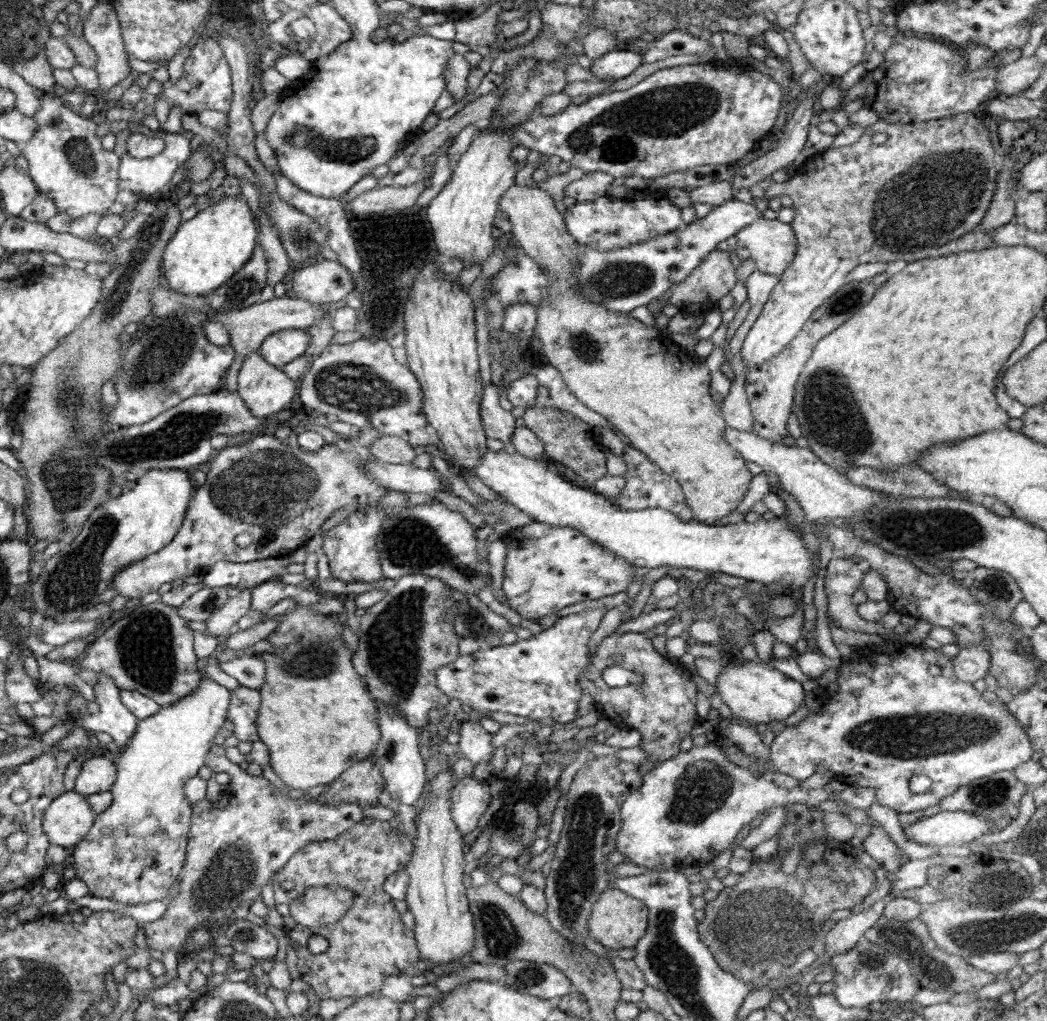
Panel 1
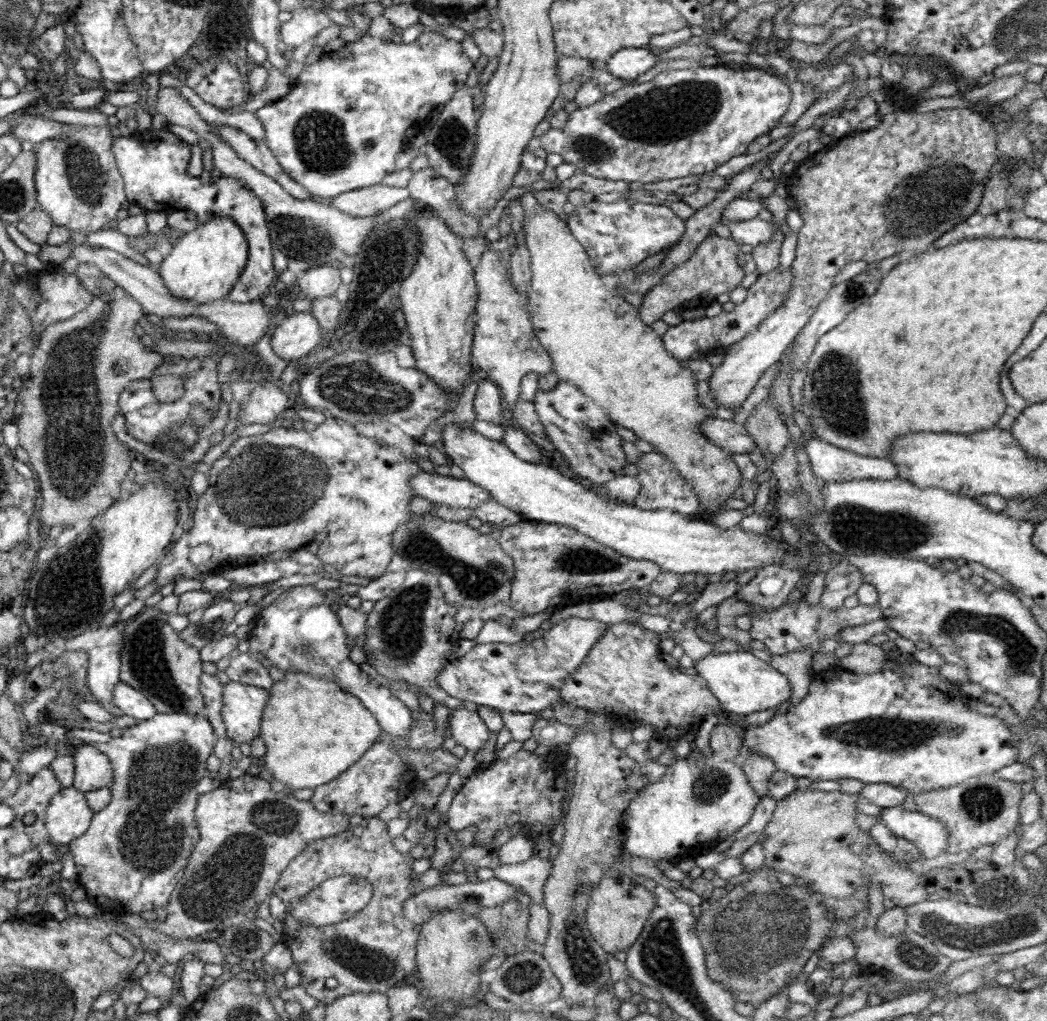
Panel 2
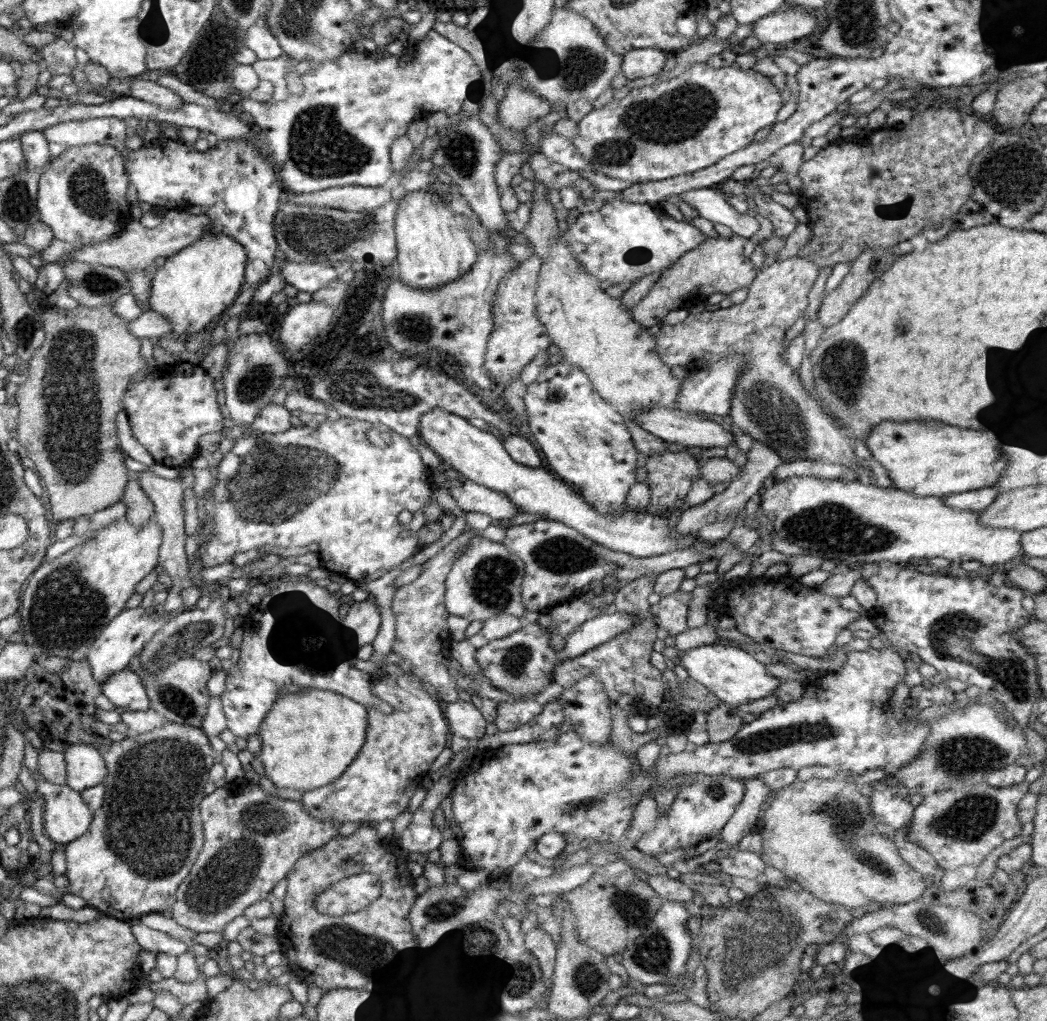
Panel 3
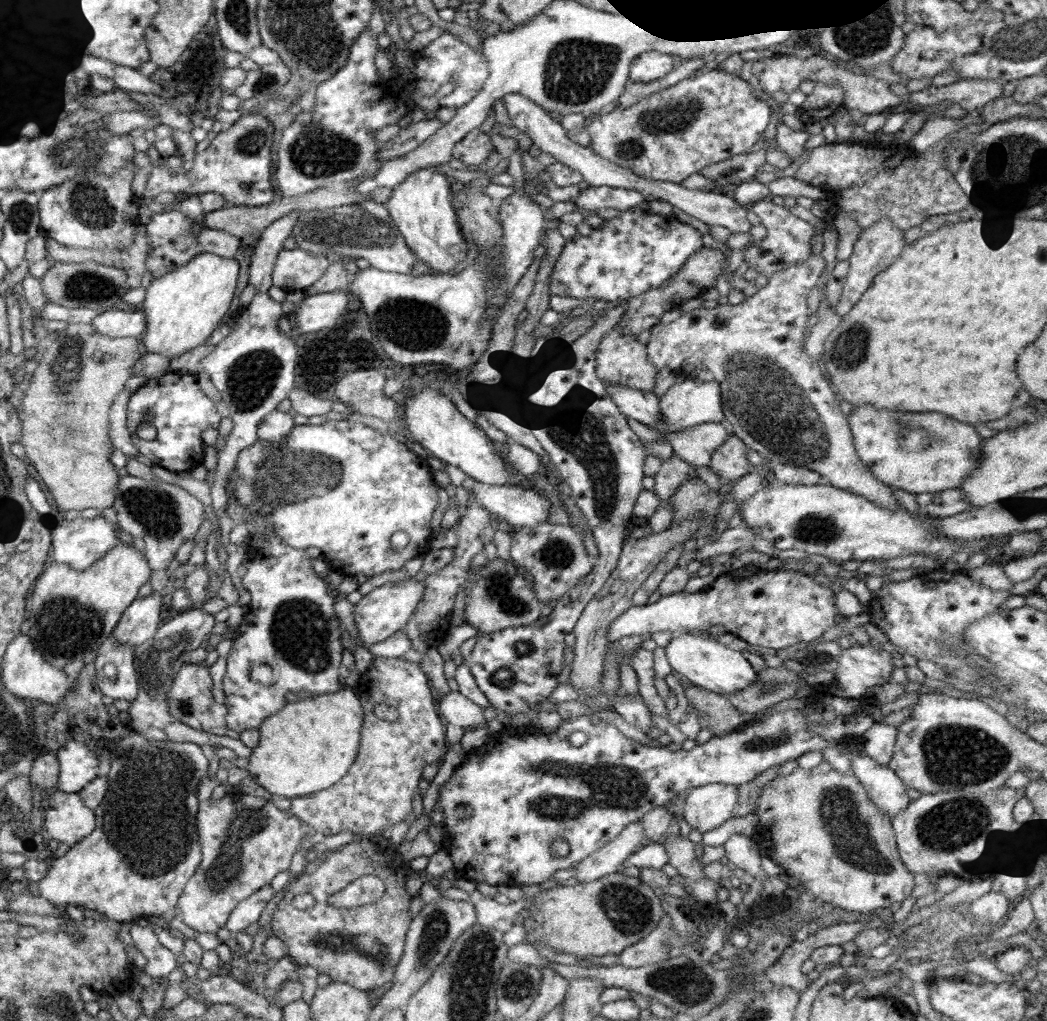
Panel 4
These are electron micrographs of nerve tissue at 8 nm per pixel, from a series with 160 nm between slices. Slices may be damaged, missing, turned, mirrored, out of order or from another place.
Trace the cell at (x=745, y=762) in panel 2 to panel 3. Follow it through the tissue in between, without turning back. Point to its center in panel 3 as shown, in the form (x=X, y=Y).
(x=756, y=792)

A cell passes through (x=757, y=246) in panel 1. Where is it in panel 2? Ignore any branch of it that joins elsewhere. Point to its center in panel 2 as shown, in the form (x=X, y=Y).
(x=755, y=233)

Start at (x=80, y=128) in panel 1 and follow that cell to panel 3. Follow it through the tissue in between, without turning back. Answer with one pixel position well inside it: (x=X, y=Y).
(x=82, y=196)

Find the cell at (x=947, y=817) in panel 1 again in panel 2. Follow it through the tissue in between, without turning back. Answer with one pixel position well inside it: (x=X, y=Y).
(x=930, y=834)

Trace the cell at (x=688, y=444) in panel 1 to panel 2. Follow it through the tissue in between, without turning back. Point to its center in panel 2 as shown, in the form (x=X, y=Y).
(x=596, y=339)

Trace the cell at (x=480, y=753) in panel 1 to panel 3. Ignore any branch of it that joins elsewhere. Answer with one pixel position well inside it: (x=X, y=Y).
(x=466, y=720)

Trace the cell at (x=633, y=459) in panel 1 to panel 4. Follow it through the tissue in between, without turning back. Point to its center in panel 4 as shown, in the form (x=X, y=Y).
(x=674, y=471)

